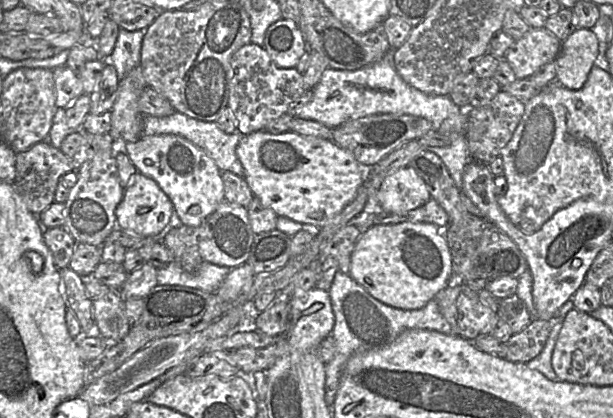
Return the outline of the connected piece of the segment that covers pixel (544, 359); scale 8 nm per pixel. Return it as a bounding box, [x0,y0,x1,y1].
[526,299,574,381]

